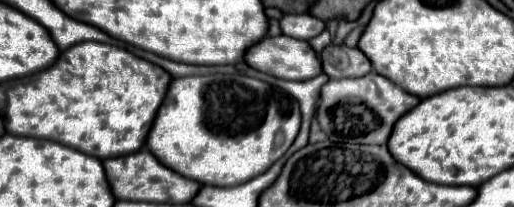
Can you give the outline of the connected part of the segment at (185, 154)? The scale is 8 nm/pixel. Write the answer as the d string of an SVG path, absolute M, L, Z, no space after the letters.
M193 75L171 79L145 147L171 171L215 187L233 187L261 175L291 147L301 125L299 103L285 91L247 75Z

